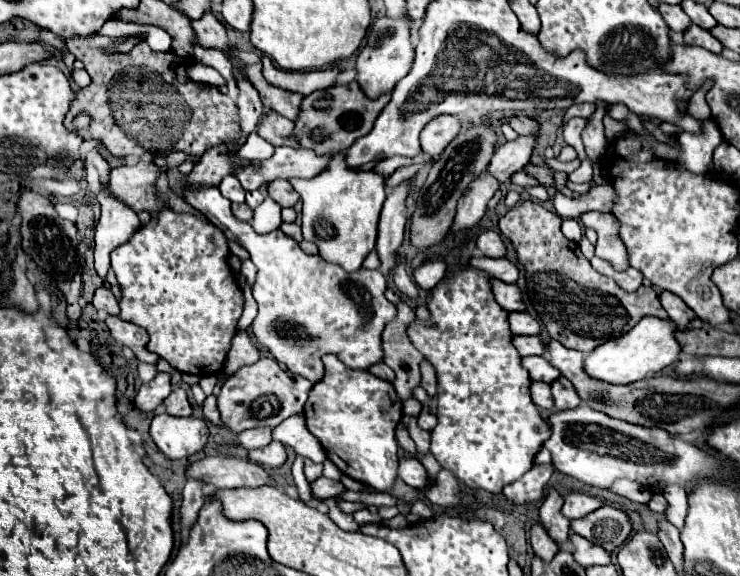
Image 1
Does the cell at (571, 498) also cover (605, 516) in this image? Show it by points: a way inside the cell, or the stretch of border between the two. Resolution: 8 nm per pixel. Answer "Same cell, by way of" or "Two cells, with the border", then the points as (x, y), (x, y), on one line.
Two cells, with the border (571, 520), (586, 517), (588, 513), (591, 513), (592, 511), (597, 511), (598, 509), (600, 509), (600, 507), (603, 507), (606, 504), (606, 502)

